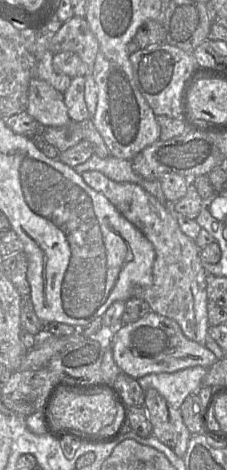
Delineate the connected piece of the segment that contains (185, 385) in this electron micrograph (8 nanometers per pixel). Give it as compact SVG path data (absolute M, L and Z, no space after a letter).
M194 366L172 373L152 373L139 379L144 391L157 390L174 408L180 409L185 398L200 389L208 368Z

